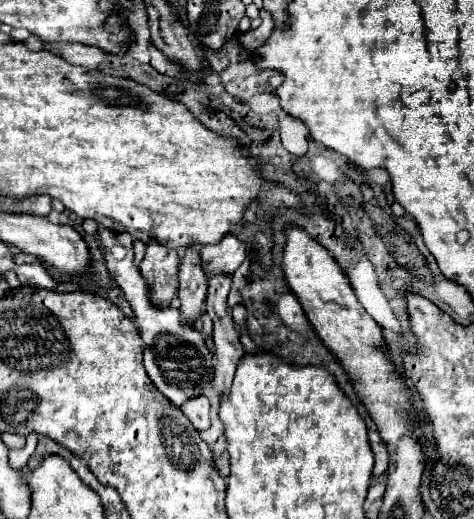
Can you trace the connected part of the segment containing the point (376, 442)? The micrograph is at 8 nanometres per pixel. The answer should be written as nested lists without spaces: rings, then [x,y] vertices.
[[[372,431],[370,433],[370,445],[372,445],[372,451],[374,451],[374,457],[376,457],[376,463],[374,463],[374,475],[380,475],[388,469],[388,451],[386,451],[386,445],[384,441],[380,439],[380,433],[378,431]]]

